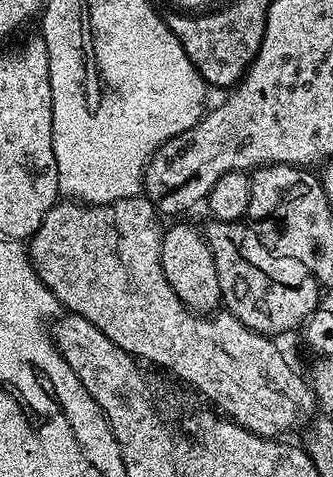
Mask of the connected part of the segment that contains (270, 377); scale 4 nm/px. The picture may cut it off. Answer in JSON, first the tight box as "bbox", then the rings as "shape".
{"bbox":[29,194,317,439],"shape":[[[142,194],[134,195],[128,199],[119,199],[116,203],[106,203],[105,205],[91,205],[90,203],[81,203],[78,201],[59,201],[55,206],[45,213],[41,225],[35,234],[29,240],[29,258],[37,277],[57,297],[60,308],[66,309],[70,314],[85,317],[89,325],[97,325],[113,345],[125,349],[129,354],[134,355],[136,360],[144,364],[152,365],[156,363],[159,367],[164,367],[167,371],[172,371],[183,383],[188,383],[195,391],[200,391],[208,399],[212,408],[218,409],[226,418],[238,427],[244,427],[247,431],[252,431],[255,435],[262,435],[264,439],[274,439],[276,437],[286,436],[286,431],[291,431],[294,427],[299,427],[308,417],[314,416],[317,408],[315,405],[315,395],[311,392],[311,384],[306,378],[303,379],[287,364],[287,359],[283,356],[283,351],[278,347],[274,338],[262,335],[260,331],[249,329],[237,317],[233,317],[230,311],[220,309],[211,315],[196,315],[173,293],[169,286],[169,281],[165,281],[165,269],[161,269],[161,241],[163,240],[163,231],[161,226],[161,216],[151,202]]]}

